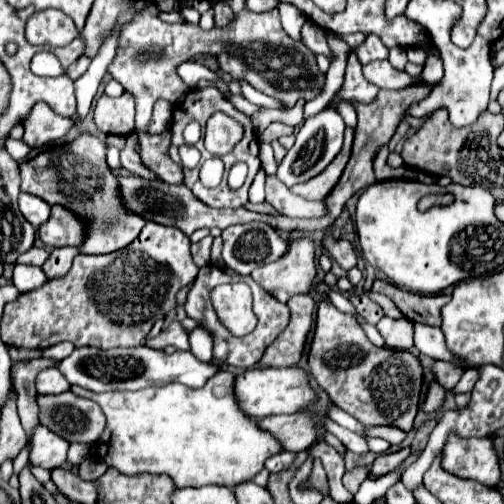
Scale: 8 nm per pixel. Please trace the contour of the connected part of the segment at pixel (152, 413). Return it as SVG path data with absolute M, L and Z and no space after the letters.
M218 371L206 381L204 387L192 389L182 383L168 383L160 387L148 387L140 391L110 391L92 393L88 389L72 387L78 397L96 401L106 415L106 429L96 443L96 455L108 465L118 469L122 475L168 475L176 487L202 487L202 485L224 485L236 487L238 483L250 481L262 467L264 461L282 449L258 429L252 417L244 417L236 409L236 399L232 397L234 375L228 371Z

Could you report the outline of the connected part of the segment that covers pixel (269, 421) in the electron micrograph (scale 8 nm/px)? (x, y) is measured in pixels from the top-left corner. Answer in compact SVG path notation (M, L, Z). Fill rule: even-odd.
M312 411L264 417L258 421L258 425L274 435L284 451L304 451L308 445L312 445L312 441L318 441L318 429Z

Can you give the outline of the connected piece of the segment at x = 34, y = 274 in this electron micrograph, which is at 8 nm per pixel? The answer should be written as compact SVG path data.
M16 264L14 265L14 277L12 283L20 289L20 291L32 291L38 289L46 283L46 275L38 266Z

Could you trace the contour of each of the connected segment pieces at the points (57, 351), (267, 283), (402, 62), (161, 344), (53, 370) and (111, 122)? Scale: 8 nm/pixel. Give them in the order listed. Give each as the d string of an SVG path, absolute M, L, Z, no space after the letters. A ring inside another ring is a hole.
M60 343L60 345L56 345L54 349L50 349L50 351L42 351L42 357L48 357L48 359L64 359L64 357L68 357L68 353L72 353L72 349L74 347L68 347L68 349L64 349L64 347L68 347L66 343Z
M296 239L284 259L264 265L252 273L254 281L278 299L288 299L296 293L308 293L316 275L314 243L310 239Z
M392 47L388 61L392 63L394 69L400 69L400 71L402 71L402 69L406 67L406 63L408 63L408 59L406 59L406 49L404 49L404 47Z
M172 321L166 329L160 331L160 335L146 339L144 345L152 347L152 349L164 349L168 345L174 345L180 351L188 351L190 343L188 343L188 333L182 329L182 325L178 321Z
M54 365L54 367L42 369L36 375L36 389L38 389L38 393L62 393L62 391L70 389L70 385L68 385L68 381L64 381L62 373Z
M124 93L116 99L102 95L96 103L94 121L98 129L116 129L118 135L128 135L134 129L134 101L130 93Z

